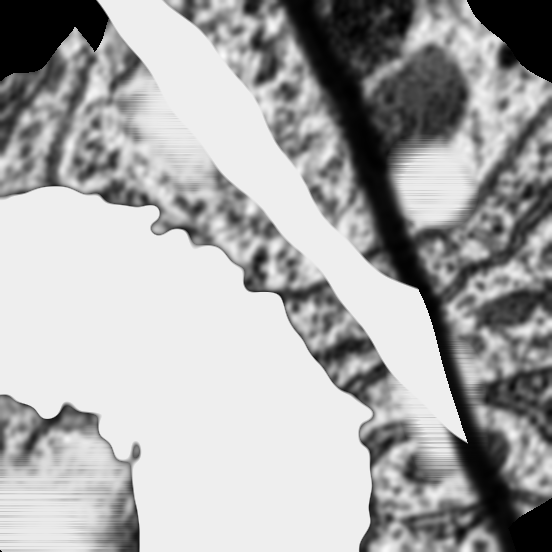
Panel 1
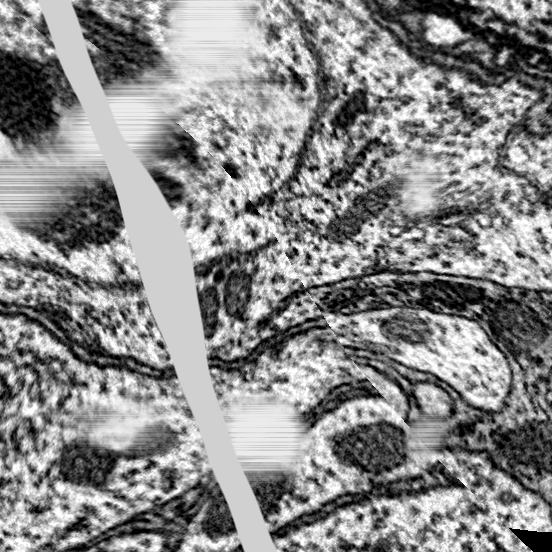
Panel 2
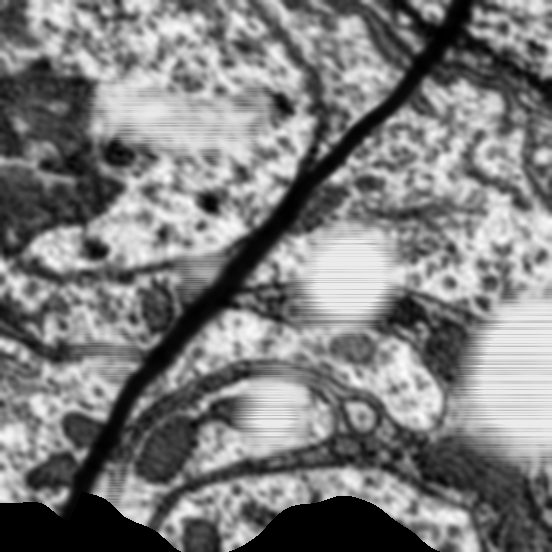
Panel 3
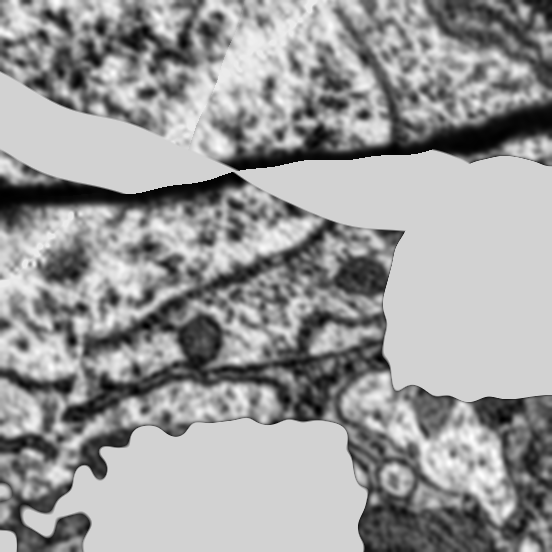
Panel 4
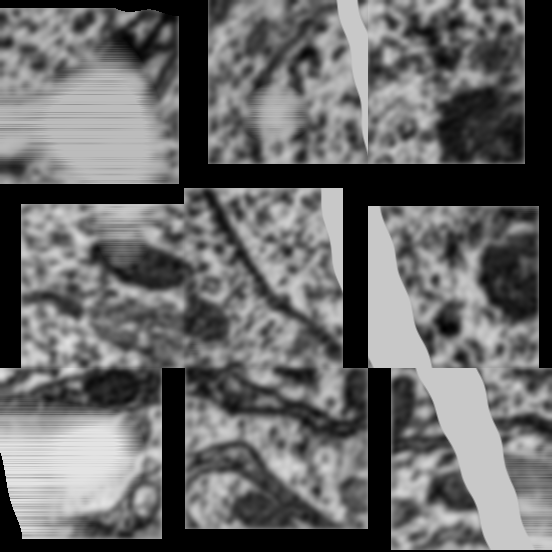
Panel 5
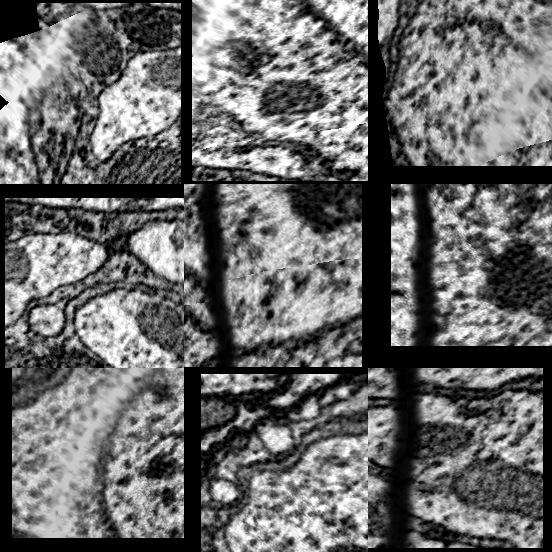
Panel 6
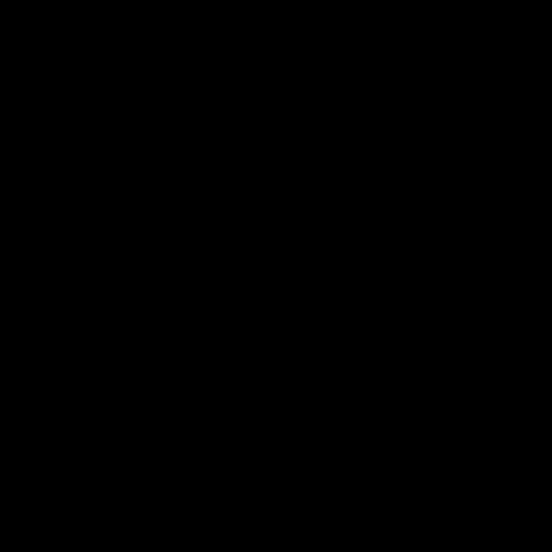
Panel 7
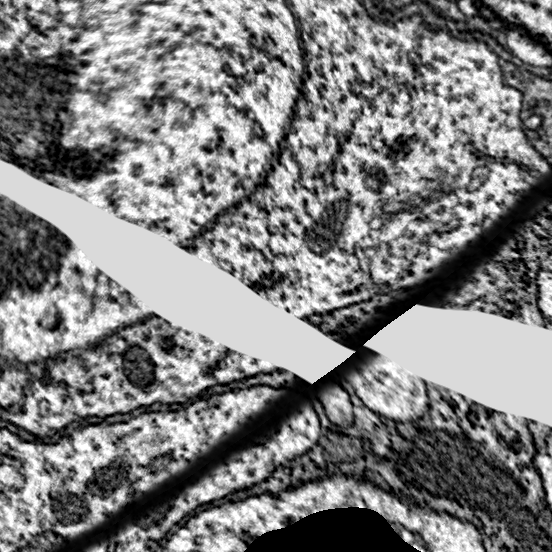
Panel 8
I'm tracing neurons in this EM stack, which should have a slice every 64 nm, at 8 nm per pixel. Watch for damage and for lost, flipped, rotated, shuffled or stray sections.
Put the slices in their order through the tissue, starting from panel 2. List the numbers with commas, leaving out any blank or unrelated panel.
2, 3, 8, 1, 5, 6, 4

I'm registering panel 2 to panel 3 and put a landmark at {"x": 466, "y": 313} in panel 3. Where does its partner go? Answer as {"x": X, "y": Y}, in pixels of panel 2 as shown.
{"x": 520, "y": 290}

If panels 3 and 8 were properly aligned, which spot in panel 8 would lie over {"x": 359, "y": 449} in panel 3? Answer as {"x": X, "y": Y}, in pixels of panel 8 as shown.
{"x": 354, "y": 446}

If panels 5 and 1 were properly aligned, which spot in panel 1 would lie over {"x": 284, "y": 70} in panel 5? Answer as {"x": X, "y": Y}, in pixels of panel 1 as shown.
{"x": 65, "y": 143}

